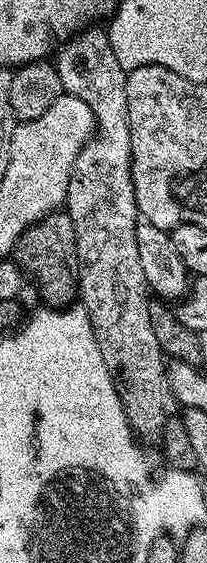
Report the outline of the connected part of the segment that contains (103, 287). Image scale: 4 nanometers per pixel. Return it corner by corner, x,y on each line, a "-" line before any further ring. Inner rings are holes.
79,31
65,42
57,50
56,64
58,74
60,75
60,83
65,92
71,93
76,99
84,99
84,103
92,109
94,116
94,128
96,130
93,137
87,145
82,148
80,155
76,155
76,163
72,167
72,175
68,179
68,191
66,192
65,212
70,214
72,219
72,227
76,227
76,251
78,252
78,292
81,308
86,310
92,331
96,335
96,343
100,347
100,355
104,355
104,363
108,367
108,371
112,375
114,384
118,386
118,398
124,407
124,415
128,419
131,429
143,442
157,442
162,436
162,428
168,416
166,410
166,400
171,400
170,378
168,376
168,361
164,356
160,343
156,340
156,334
152,332
152,319
150,318
151,294
148,292
148,286
144,279
144,267
140,267
140,251
136,251
136,229
140,224
140,214
138,204
134,198
134,184
132,183
132,171
130,163
134,159
134,152
130,146
130,128
128,127
128,91
126,90
127,70
120,67
120,59
116,59
116,51
112,51
112,43
110,42
109,32
90,33
94,31

